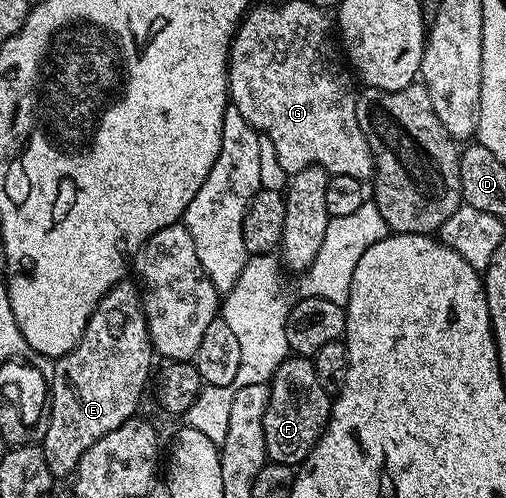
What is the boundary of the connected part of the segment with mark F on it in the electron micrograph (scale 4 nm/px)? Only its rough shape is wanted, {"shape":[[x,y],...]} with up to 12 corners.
{"shape":[[288,356],[269,383],[265,448],[298,467],[331,419],[314,361]]}

